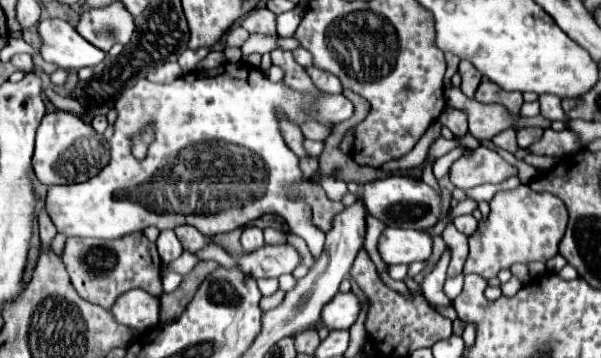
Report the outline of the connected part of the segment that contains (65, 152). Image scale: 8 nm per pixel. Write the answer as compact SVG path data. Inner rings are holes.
M63 110L47 112L37 128L35 154L33 154L33 170L39 182L51 184L77 184L87 182L95 174L99 174L111 158L109 142L99 136L91 124L83 122L79 116Z

